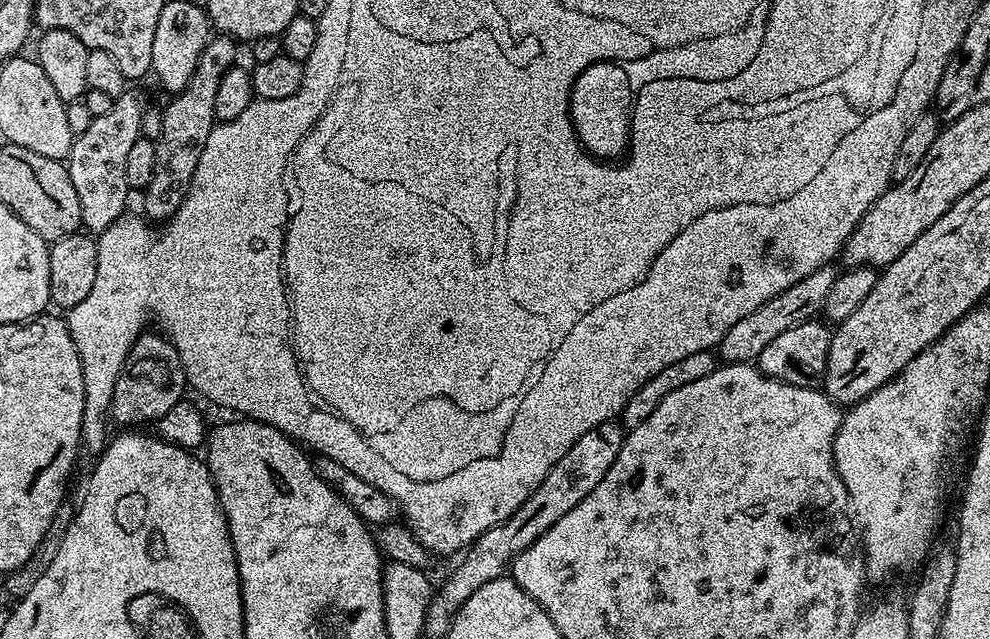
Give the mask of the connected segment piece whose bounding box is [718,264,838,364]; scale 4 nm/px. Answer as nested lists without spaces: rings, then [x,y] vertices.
[[[823,264],[814,274],[802,278],[794,286],[782,290],[782,294],[774,294],[770,302],[762,302],[758,310],[753,310],[751,314],[746,314],[746,318],[741,318],[726,330],[726,334],[720,339],[718,345],[718,356],[724,364],[752,364],[762,354],[762,349],[778,334],[785,330],[790,330],[790,326],[798,326],[803,320],[811,320],[823,309],[826,294],[830,291],[830,286],[834,286],[838,275],[837,269],[832,264]]]

